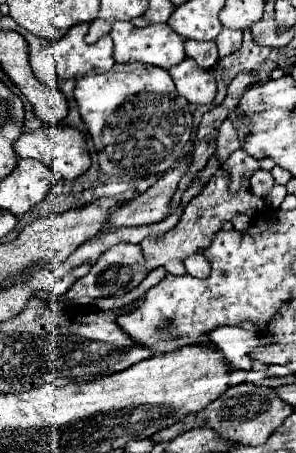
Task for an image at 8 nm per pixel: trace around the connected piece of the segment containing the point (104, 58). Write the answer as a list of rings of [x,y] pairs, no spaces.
[[[81,22],[77,26],[71,26],[69,32],[56,42],[45,42],[39,52],[29,53],[29,62],[36,78],[50,88],[55,88],[53,82],[70,78],[79,78],[85,74],[105,74],[115,64],[113,60],[113,40],[109,36],[103,36],[95,44],[85,44],[83,36],[87,34],[87,24]]]

